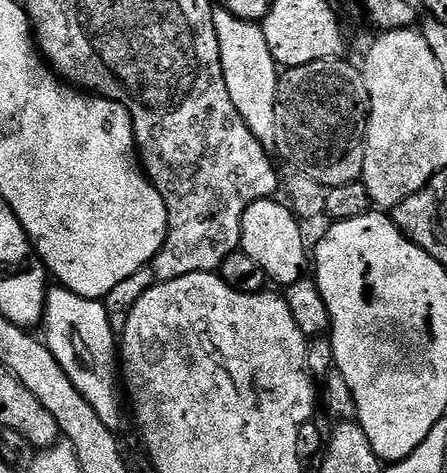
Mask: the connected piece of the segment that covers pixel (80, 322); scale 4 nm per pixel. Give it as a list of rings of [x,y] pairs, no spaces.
[[[57,285],[46,294],[43,341],[51,349],[55,361],[63,365],[63,373],[71,377],[71,385],[87,397],[99,421],[117,429],[121,423],[119,391],[119,339],[107,321],[107,309],[100,299],[88,299]]]

